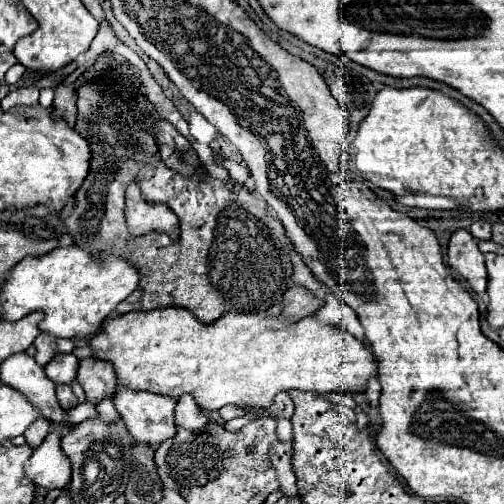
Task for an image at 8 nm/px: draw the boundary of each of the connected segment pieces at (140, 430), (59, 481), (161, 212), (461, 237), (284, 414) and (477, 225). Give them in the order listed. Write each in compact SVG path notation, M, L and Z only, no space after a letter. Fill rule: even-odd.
M121 386L113 404L137 442L159 446L175 436L175 400L153 392L131 392Z
M51 430L23 466L25 476L39 488L65 488L71 482L71 462L61 450L61 434Z
M131 182L125 190L125 218L127 228L133 236L143 236L149 232L169 234L171 240L179 238L179 220L167 204L143 200L137 182Z
M459 230L449 240L449 266L459 272L475 294L485 294L487 270L485 258L477 248L477 240L467 232Z
M279 392L275 396L275 402L271 404L271 408L267 412L271 416L275 416L275 418L287 418L289 420L293 416L293 402L291 402L289 394L287 392Z
M477 220L477 222L473 222L471 234L473 234L477 240L491 240L491 222L487 222L487 220Z

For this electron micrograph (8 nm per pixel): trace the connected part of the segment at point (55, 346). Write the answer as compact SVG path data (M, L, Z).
M39 334L35 338L35 348L37 348L35 362L39 366L47 366L55 354L71 352L75 348L75 344L73 344L73 340L67 340L67 338L55 338L55 336L47 336L47 334Z

